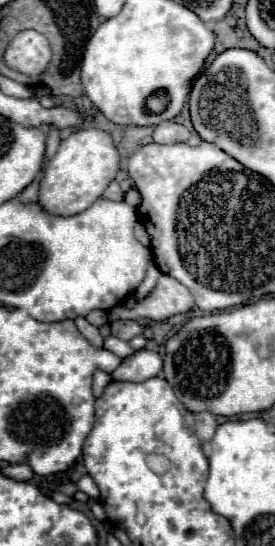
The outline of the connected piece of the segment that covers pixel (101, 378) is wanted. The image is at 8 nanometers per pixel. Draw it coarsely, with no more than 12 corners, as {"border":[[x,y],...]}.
{"border":[[104,371],[94,373],[94,395],[100,397],[112,379]]}

